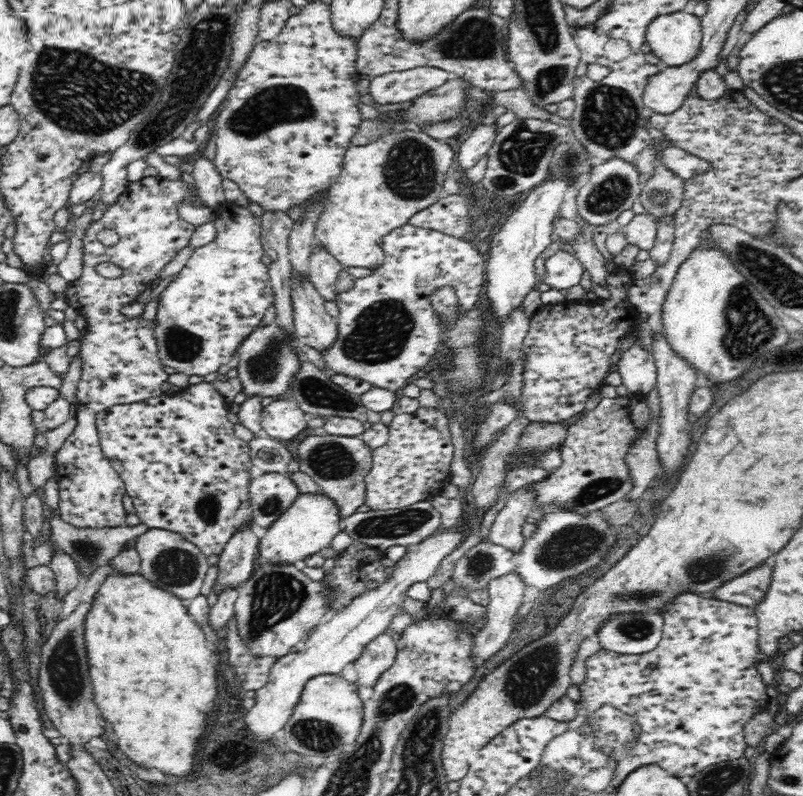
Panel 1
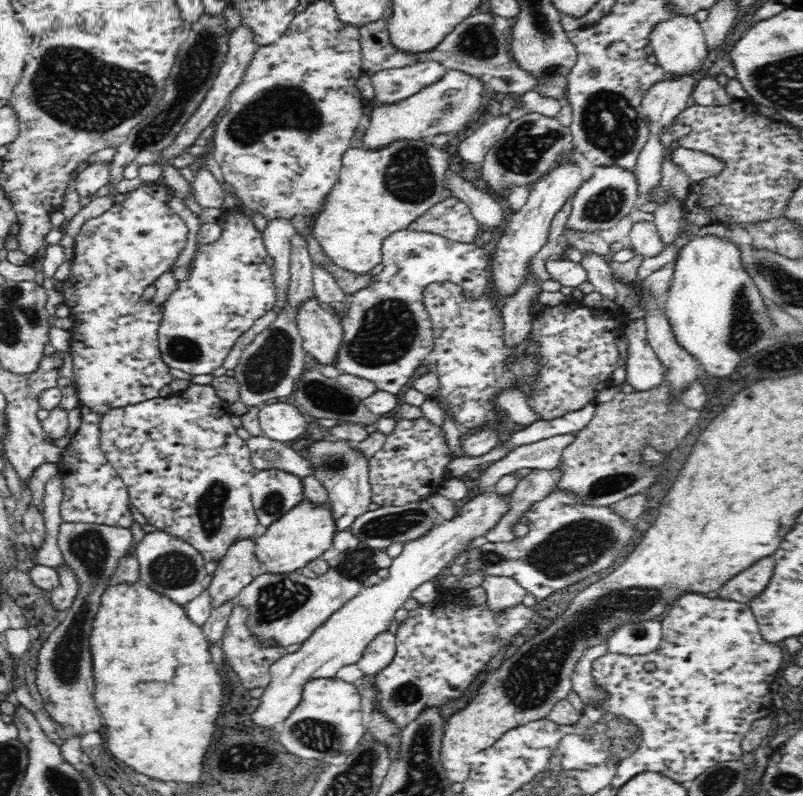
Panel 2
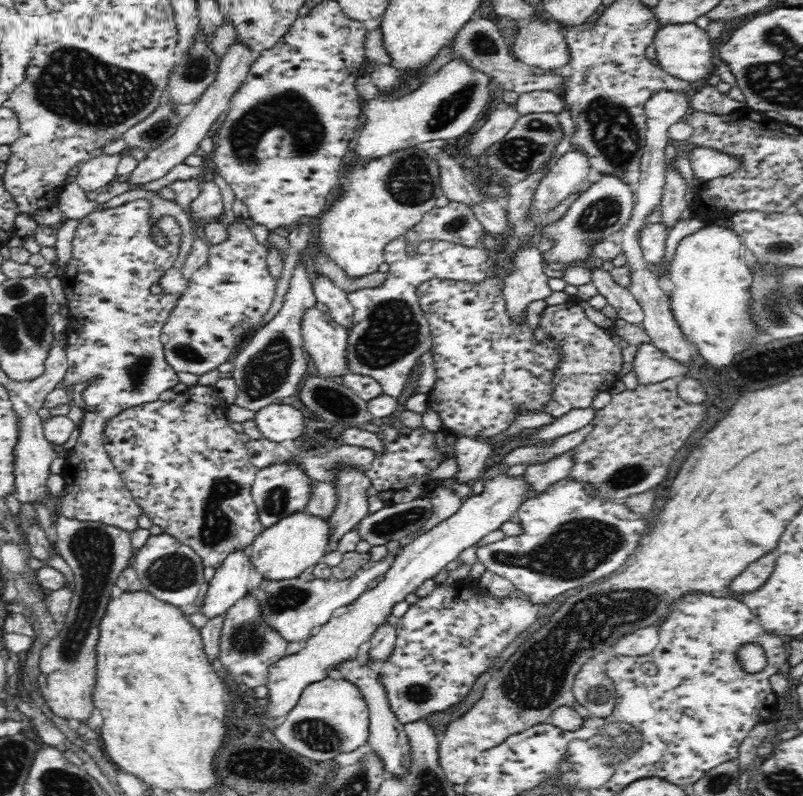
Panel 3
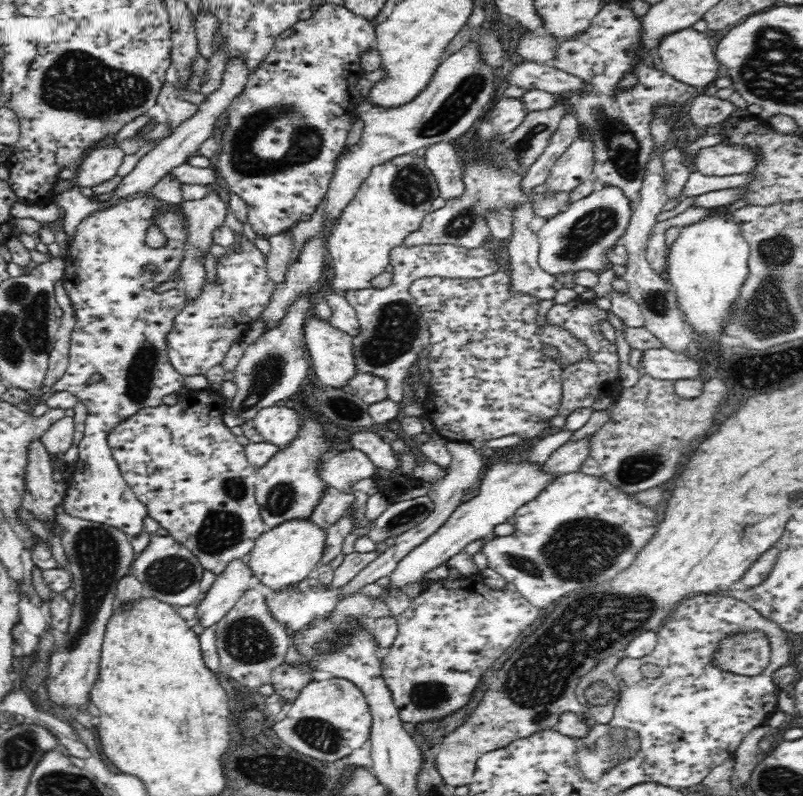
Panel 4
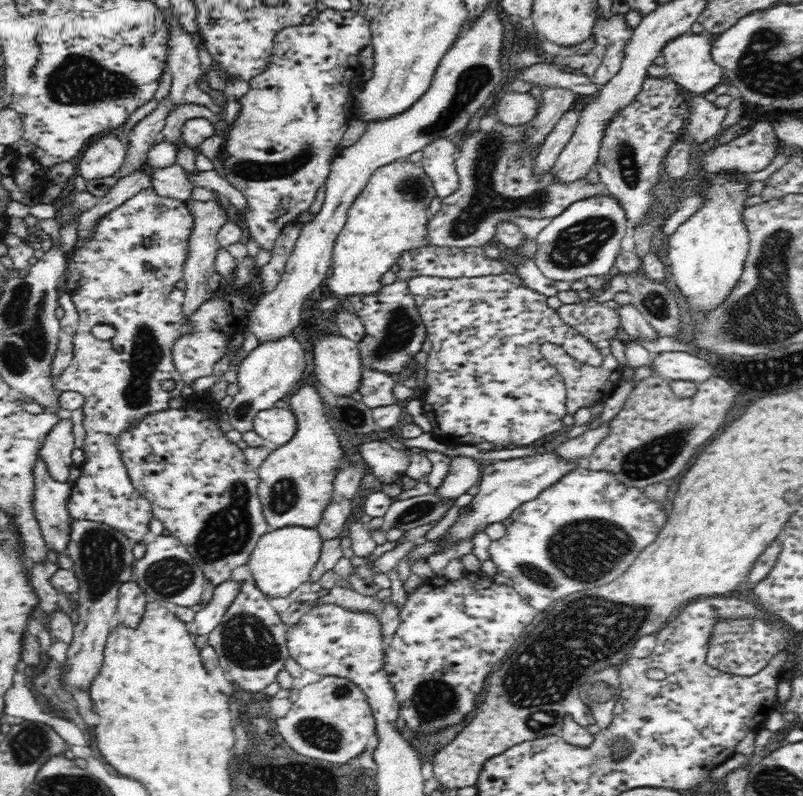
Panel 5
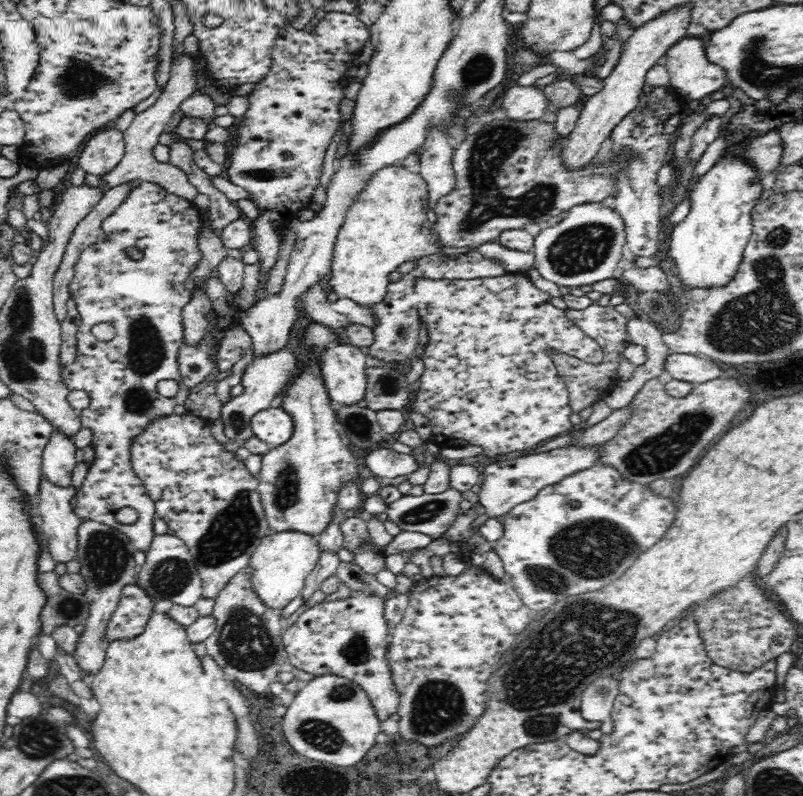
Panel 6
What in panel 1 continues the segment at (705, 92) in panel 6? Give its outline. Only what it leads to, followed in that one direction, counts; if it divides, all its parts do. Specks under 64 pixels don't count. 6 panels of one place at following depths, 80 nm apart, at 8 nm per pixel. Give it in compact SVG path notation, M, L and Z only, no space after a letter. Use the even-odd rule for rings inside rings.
M676 10L654 18L646 26L645 35L651 52L660 58L661 66L680 66L698 54L703 28L696 12Z

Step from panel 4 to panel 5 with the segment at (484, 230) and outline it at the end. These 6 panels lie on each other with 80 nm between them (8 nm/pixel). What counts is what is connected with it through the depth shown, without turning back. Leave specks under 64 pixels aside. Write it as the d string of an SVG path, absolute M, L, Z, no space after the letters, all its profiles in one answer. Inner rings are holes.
M497 121L490 132L477 131L468 137L464 137L462 152L458 152L456 160L456 171L460 178L459 189L442 200L442 208L436 212L428 222L426 222L426 241L434 246L450 246L458 248L482 247L488 244L488 240L495 238L496 224L502 221L511 221L516 217L526 218L554 218L566 211L574 202L597 197L598 190L594 184L589 184L585 179L577 180L571 183L558 183L554 181L552 173L546 176L535 176L533 174L533 165L537 152L532 156L526 157L524 162L519 162L514 155L517 154L519 141L522 143L527 140L523 136L523 125L510 127L504 125L502 121Z

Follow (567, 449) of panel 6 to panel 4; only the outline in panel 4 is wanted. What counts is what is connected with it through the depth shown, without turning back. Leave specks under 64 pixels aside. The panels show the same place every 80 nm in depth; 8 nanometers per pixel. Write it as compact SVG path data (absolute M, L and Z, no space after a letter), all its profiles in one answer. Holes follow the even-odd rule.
M527 463L493 464L484 474L479 486L479 494L464 501L448 517L448 520L438 527L434 534L430 534L422 544L418 544L416 548L410 550L398 562L398 566L388 574L389 583L384 586L386 596L383 598L373 596L372 599L380 599L387 604L386 598L392 593L403 592L409 584L422 582L424 576L432 569L446 564L447 560L453 556L465 552L468 543L490 535L496 525L508 522L522 505L534 500L553 479L550 473L540 471L540 465Z

